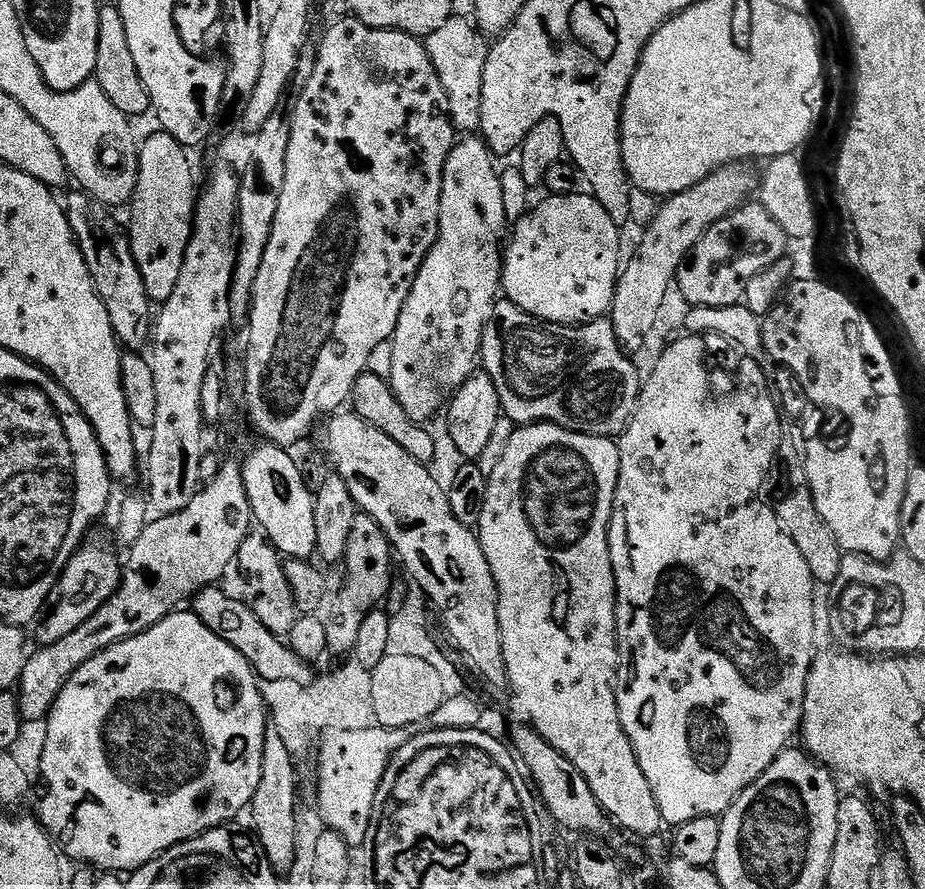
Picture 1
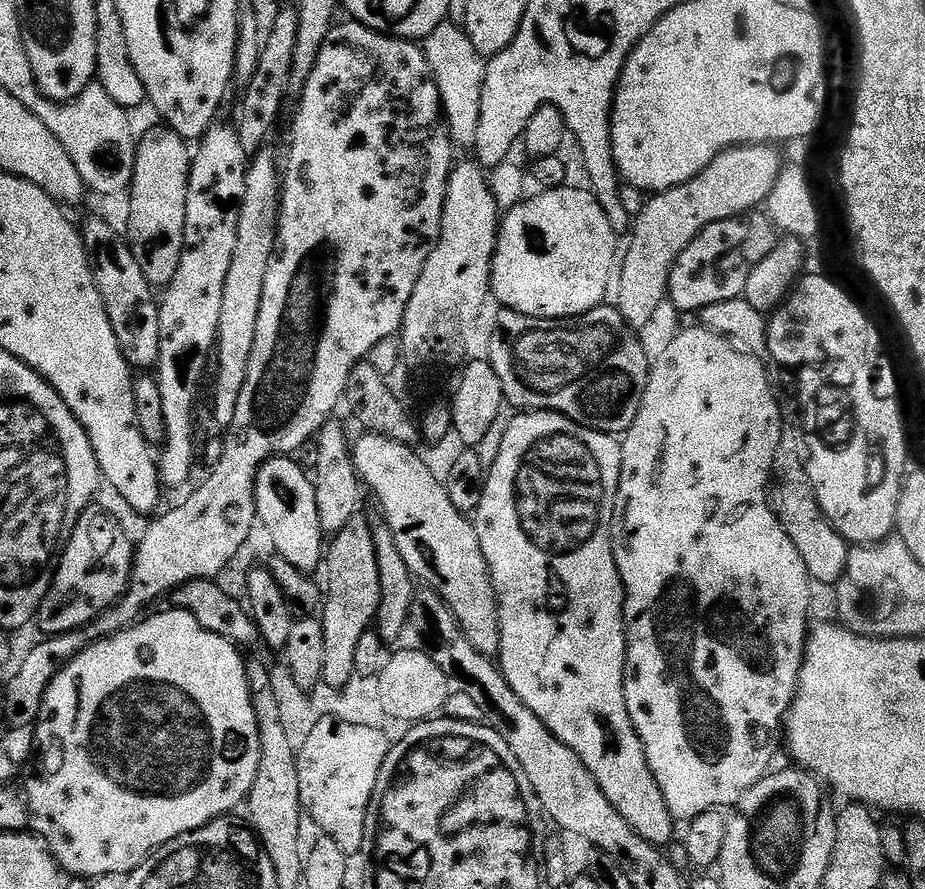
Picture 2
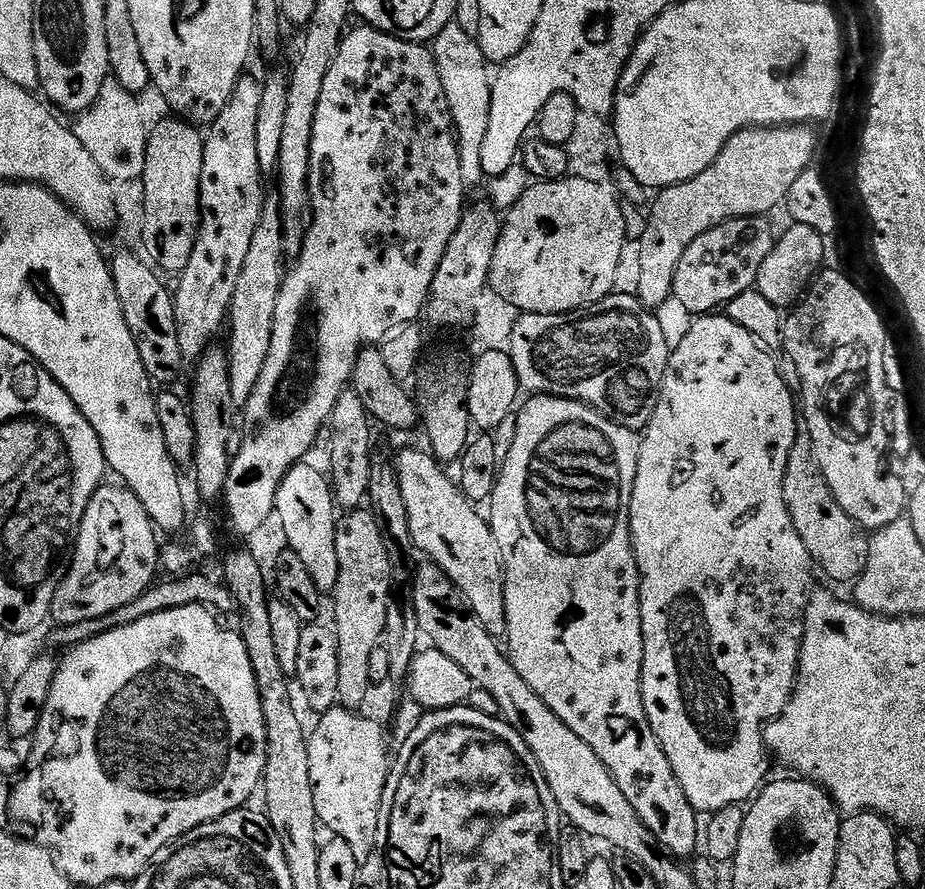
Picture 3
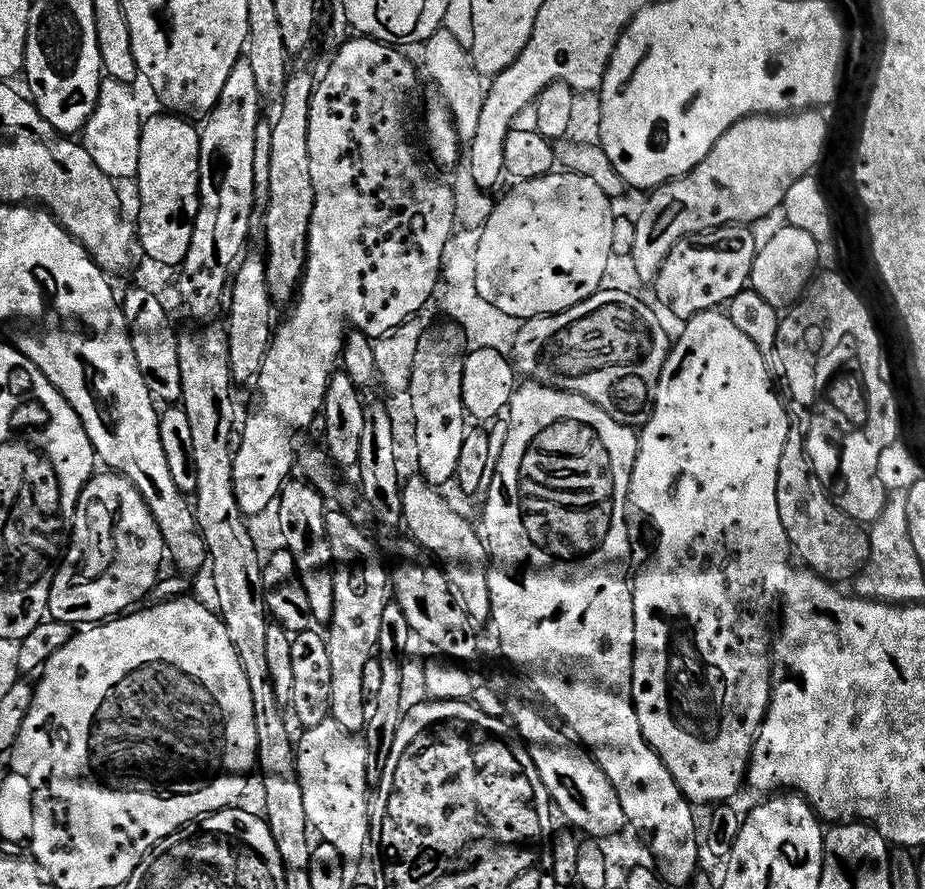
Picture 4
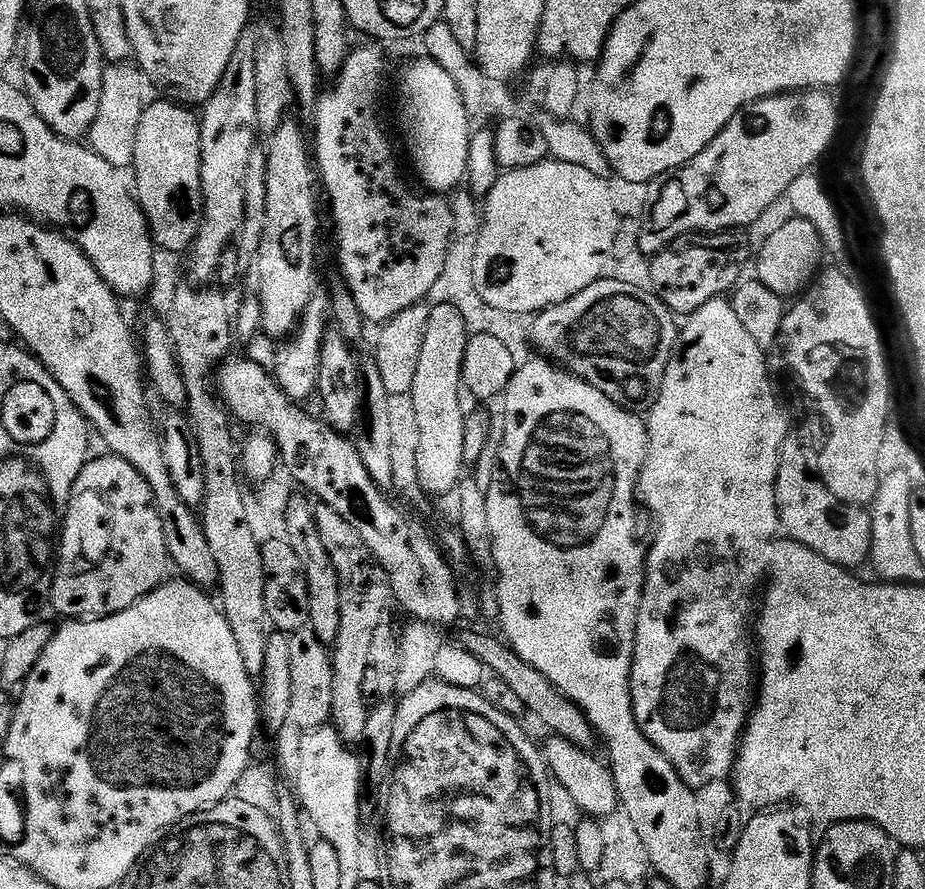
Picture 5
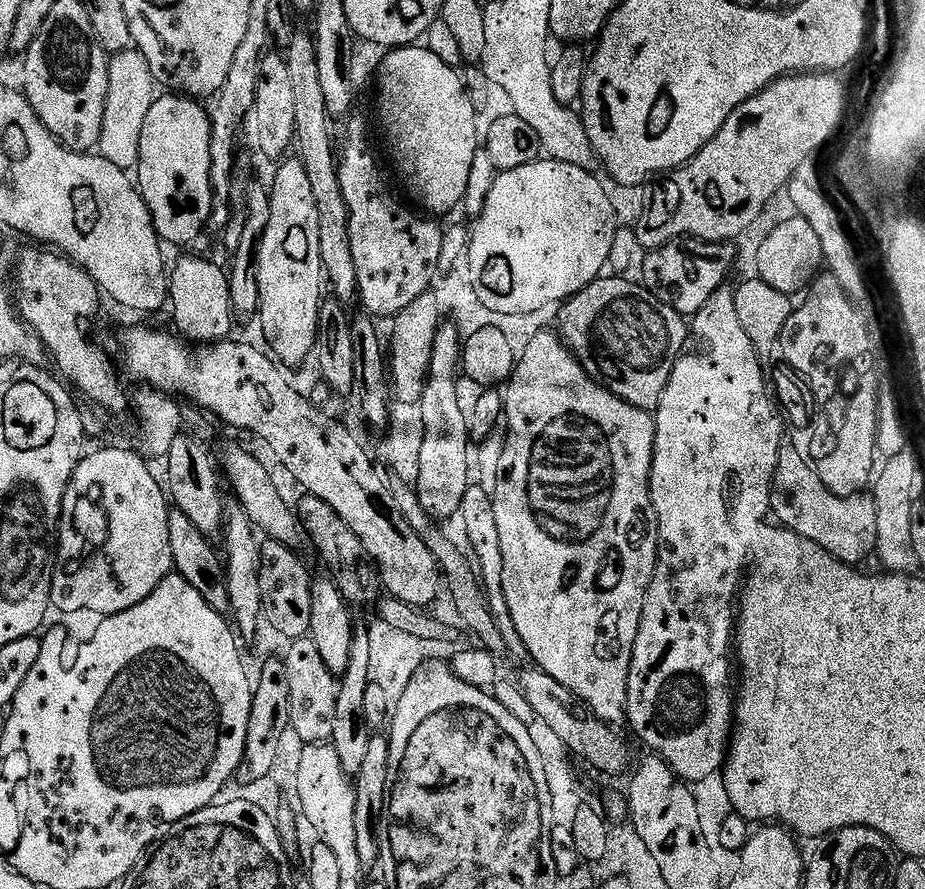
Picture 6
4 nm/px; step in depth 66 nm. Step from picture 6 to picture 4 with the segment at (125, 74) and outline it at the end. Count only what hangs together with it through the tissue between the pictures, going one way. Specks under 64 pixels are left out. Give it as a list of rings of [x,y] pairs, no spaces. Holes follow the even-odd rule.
[[[105,79],[100,86],[100,100],[82,133],[84,149],[90,154],[90,158],[94,158],[102,174],[109,176],[113,182],[135,181],[140,174],[142,115],[140,116],[140,104],[132,91],[129,85],[118,80]]]

